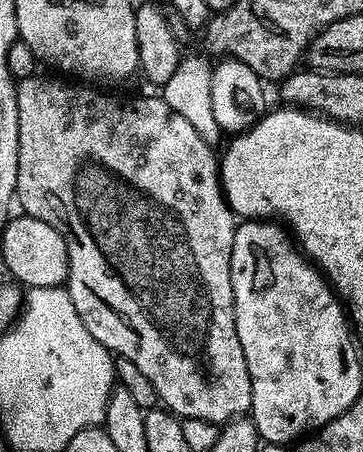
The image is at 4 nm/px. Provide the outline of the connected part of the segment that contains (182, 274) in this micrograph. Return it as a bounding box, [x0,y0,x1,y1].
[16,77,252,425]

